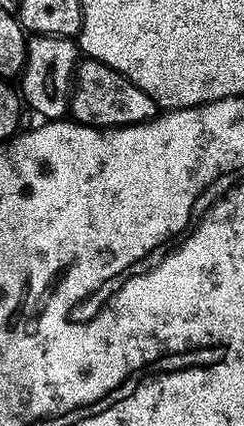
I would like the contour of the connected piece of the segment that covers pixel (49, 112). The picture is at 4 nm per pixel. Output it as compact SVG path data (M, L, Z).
M35 34L26 39L26 63L20 75L18 92L21 101L45 121L59 121L69 113L74 71L78 69L80 51L74 38L55 34Z

